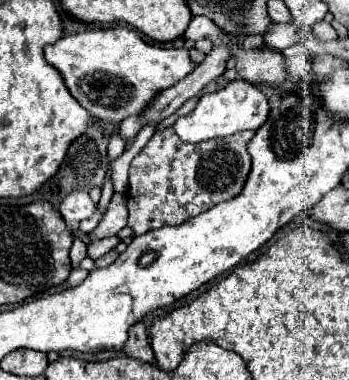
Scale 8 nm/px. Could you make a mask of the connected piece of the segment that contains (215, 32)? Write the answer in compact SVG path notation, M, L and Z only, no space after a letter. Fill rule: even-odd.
M194 16L192 22L190 22L190 26L188 26L188 30L184 32L184 36L190 38L190 40L200 40L200 38L208 36L212 42L216 38L220 38L222 34L224 32L218 26L214 26L214 22L210 18L204 18L204 16Z

